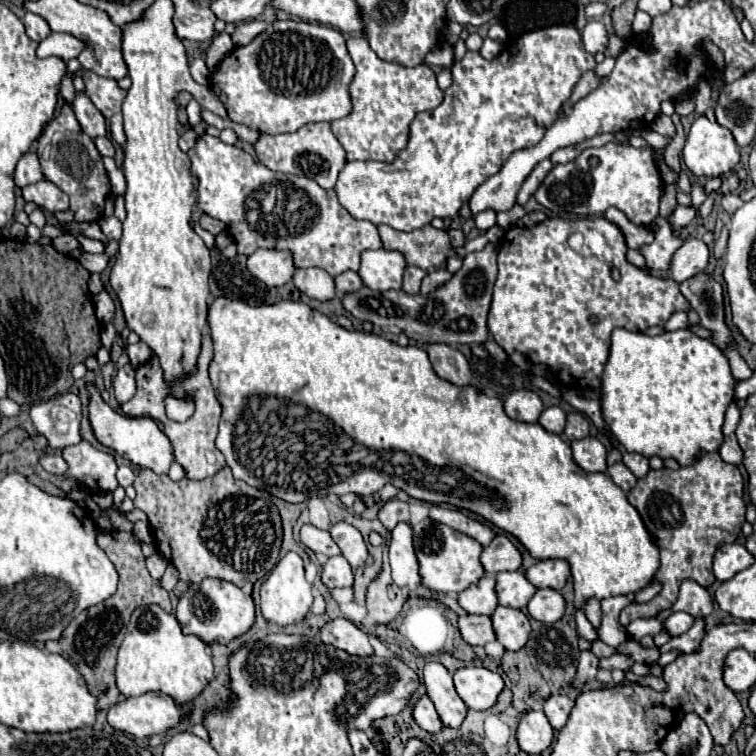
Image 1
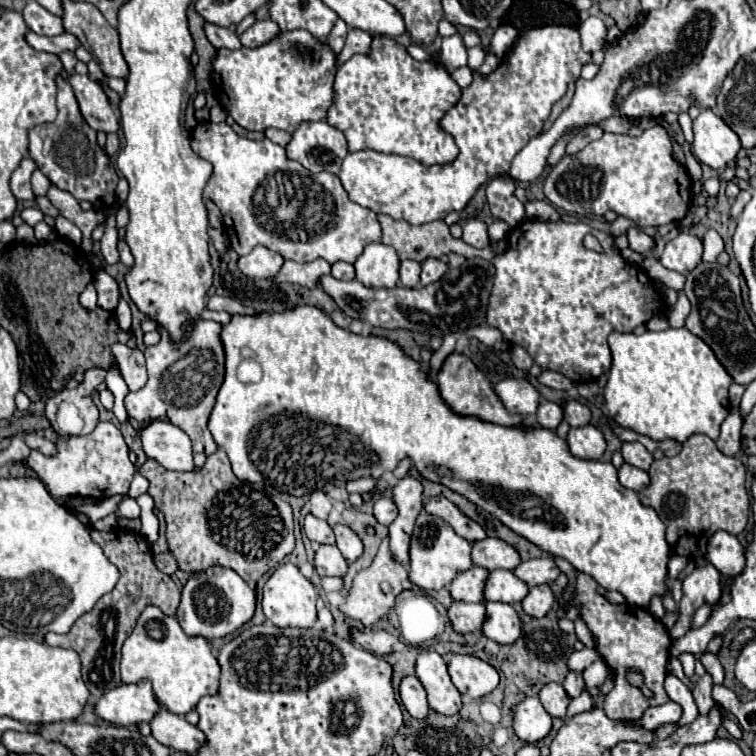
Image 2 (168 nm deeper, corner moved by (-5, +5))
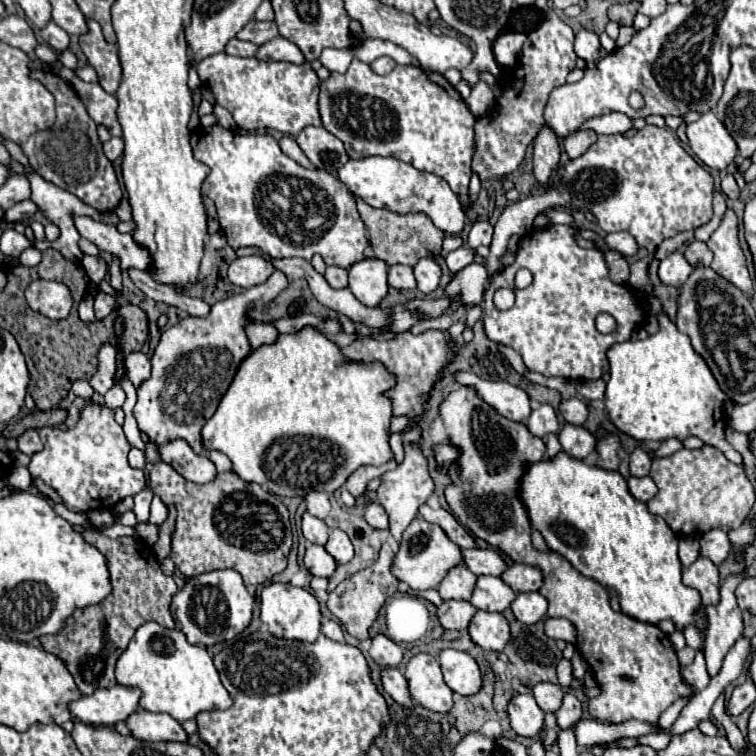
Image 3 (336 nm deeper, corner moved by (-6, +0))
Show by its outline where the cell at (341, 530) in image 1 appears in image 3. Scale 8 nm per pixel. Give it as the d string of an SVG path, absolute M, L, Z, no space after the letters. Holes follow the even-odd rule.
M333 529L329 533L329 541L325 545L327 553L331 557L335 557L337 563L349 563L353 559L353 547L351 547L351 539L347 533L339 531L339 529Z

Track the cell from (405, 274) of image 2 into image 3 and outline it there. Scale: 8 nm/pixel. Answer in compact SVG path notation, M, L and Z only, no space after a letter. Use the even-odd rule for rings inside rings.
M393 265L393 267L389 267L389 285L395 287L395 289L403 289L403 291L415 289L417 281L415 281L413 269L407 267L407 265Z

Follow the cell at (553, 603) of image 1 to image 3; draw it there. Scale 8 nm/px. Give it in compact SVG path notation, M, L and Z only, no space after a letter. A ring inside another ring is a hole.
M537 591L535 593L519 593L517 599L511 603L511 609L513 609L517 621L521 621L525 625L533 625L545 617L547 599Z

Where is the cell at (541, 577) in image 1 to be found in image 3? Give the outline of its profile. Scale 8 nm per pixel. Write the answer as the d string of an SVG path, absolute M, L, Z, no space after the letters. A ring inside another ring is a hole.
M511 563L511 567L501 575L501 579L513 589L513 591L539 591L543 585L543 573L537 567L531 565L519 565Z

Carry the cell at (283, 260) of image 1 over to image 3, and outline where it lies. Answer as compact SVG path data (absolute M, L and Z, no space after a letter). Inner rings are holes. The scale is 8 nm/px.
M249 255L239 257L229 265L229 279L237 287L249 289L265 283L273 271L275 267L269 259L265 259L263 255Z

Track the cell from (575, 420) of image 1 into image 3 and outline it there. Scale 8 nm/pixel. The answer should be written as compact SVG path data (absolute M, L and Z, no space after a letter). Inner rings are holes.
M571 397L567 401L561 401L561 407L559 407L563 419L571 425L583 425L587 421L587 403L579 397Z

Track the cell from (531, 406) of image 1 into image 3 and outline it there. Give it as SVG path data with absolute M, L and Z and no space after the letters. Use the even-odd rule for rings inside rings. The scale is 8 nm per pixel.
M457 372L455 379L461 385L475 387L477 395L485 403L495 407L503 417L511 421L525 423L527 415L531 415L531 399L521 387L515 387L507 381L485 381L471 372Z

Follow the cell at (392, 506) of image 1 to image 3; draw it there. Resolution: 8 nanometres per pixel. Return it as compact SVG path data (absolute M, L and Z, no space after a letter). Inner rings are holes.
M373 501L371 505L367 505L365 509L365 519L371 527L375 529L387 529L389 527L389 519L387 519L387 513L383 511L383 507L379 507L377 501Z

